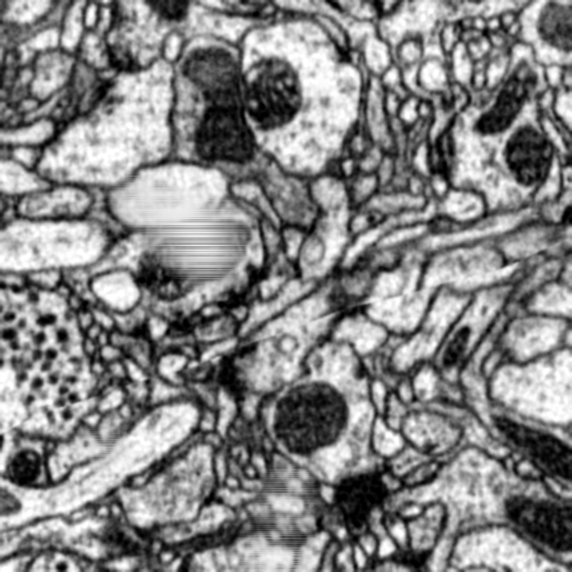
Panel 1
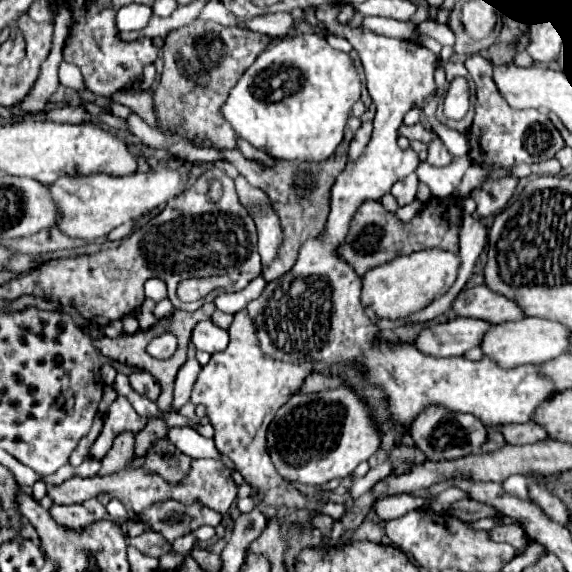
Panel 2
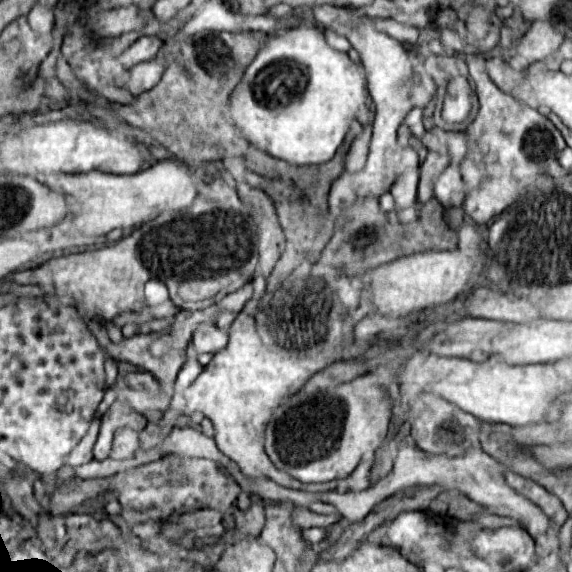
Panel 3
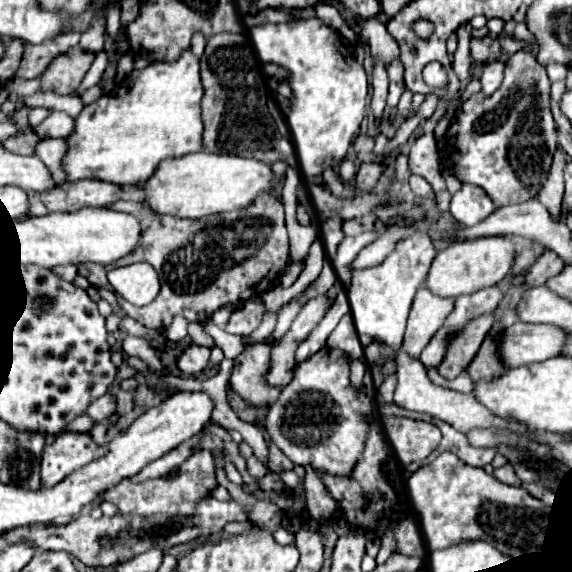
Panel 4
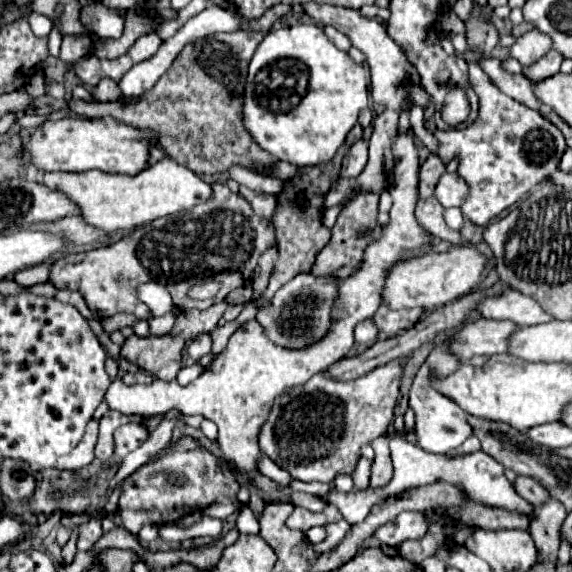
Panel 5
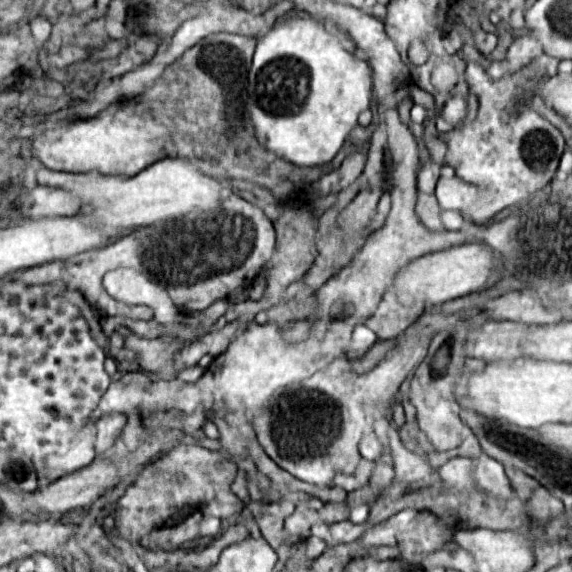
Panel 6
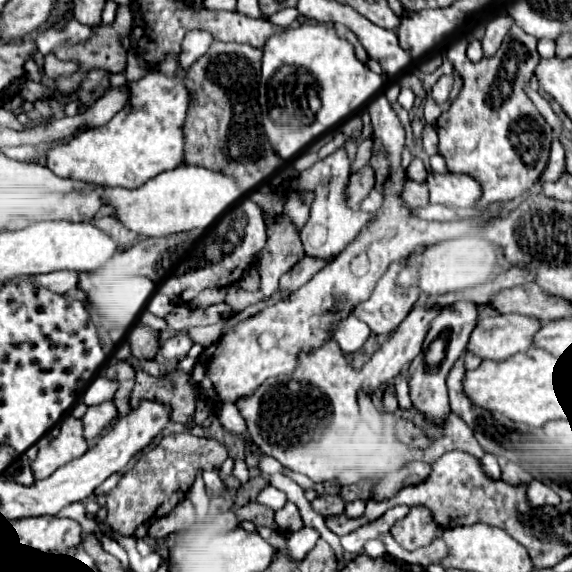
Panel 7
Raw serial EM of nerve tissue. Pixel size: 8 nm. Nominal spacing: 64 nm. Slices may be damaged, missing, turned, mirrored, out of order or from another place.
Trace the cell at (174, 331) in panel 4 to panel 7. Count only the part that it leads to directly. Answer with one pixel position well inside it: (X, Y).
(158, 306)

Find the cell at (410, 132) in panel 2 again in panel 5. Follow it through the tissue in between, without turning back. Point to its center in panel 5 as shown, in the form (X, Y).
(510, 150)

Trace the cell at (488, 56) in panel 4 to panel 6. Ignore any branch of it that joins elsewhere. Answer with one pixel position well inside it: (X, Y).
(484, 43)

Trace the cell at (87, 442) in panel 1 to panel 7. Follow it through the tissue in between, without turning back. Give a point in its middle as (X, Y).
(69, 446)

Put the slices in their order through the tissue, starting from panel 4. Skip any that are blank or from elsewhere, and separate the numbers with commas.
4, 1, 7, 6, 5, 3, 2

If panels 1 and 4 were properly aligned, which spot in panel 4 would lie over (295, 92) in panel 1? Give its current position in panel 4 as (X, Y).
(295, 91)

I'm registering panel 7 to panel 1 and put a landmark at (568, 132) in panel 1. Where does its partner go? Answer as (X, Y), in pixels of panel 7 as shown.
(567, 114)

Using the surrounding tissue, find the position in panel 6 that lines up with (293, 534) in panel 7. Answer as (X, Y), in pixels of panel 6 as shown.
(301, 543)

